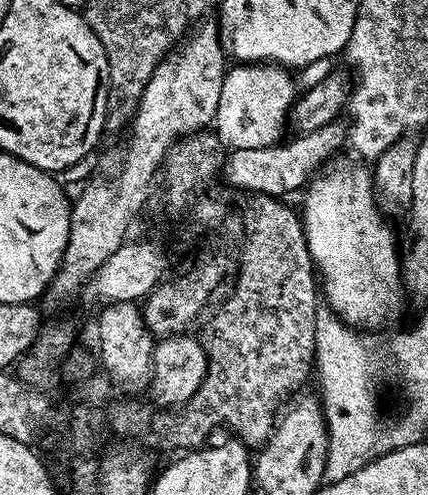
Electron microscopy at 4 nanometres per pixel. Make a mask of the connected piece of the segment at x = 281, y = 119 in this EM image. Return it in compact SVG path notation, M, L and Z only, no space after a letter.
M233 65L226 70L215 120L215 134L226 148L259 149L282 142L281 130L299 95L298 84L284 83L284 75L286 68L280 65Z

